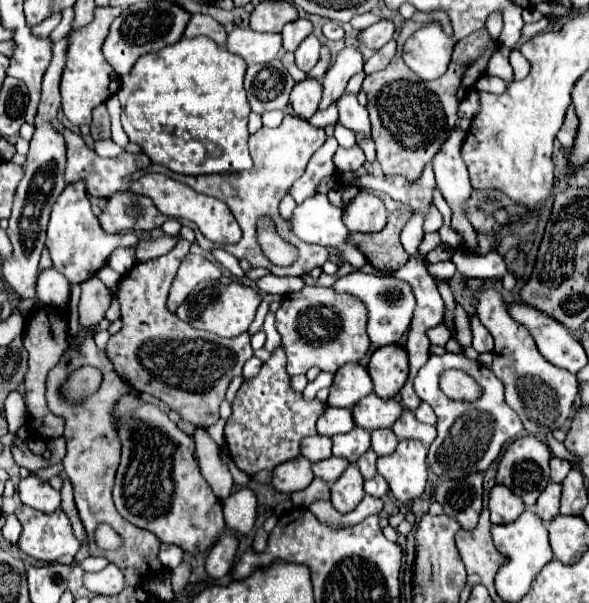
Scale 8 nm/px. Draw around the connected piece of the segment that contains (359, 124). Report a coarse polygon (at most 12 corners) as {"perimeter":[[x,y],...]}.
{"perimeter":[[343,95],[337,103],[339,123],[371,139],[367,107],[357,95]]}

